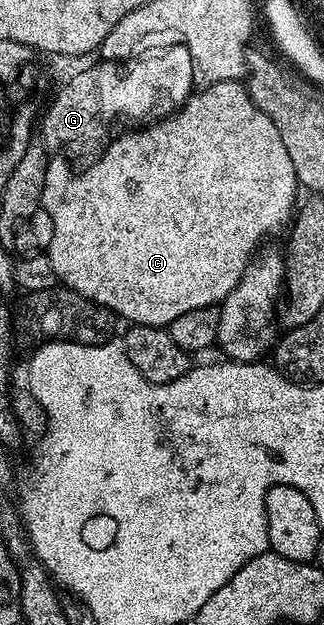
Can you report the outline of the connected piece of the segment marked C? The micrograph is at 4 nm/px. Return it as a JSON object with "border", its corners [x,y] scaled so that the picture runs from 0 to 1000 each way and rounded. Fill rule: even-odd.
{"border":[[[744,130],[667,131],[623,142],[636,144],[593,149],[559,174],[454,200],[454,208],[377,214],[355,227],[349,222],[315,242],[312,253],[269,264],[256,278],[216,272],[228,270],[219,261],[188,250],[157,251],[142,261],[127,334],[154,347],[148,411],[182,453],[201,462],[231,464],[247,474],[333,493],[367,510],[392,509],[386,514],[417,522],[512,525],[531,512],[543,512],[543,506],[568,506],[568,499],[593,499],[593,493],[673,490],[698,478],[704,467],[716,467],[716,461],[741,454],[778,408],[812,392],[809,379],[864,366],[870,360],[880,363],[914,336],[907,309],[923,309],[926,304],[920,283],[901,269],[901,256],[889,251],[889,237],[877,237],[864,211],[852,211],[852,198],[840,198],[840,192],[827,192],[827,186],[815,186],[815,179],[790,173]]]}

